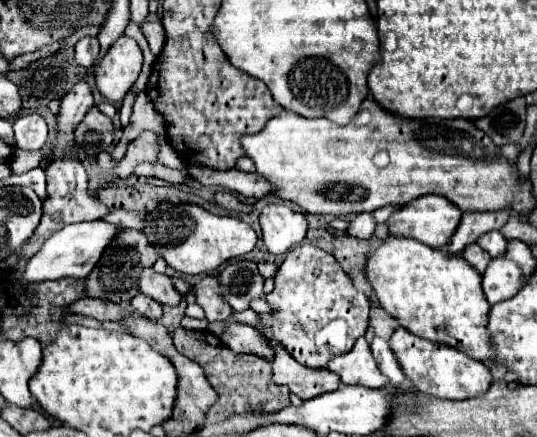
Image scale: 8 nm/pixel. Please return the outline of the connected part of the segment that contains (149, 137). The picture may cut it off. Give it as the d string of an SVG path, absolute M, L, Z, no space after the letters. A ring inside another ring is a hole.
M149 130L141 132L135 142L131 140L127 146L127 154L123 156L121 164L115 168L115 174L119 178L129 178L133 168L139 162L157 162L157 152L159 152L159 144L157 144L157 136Z

